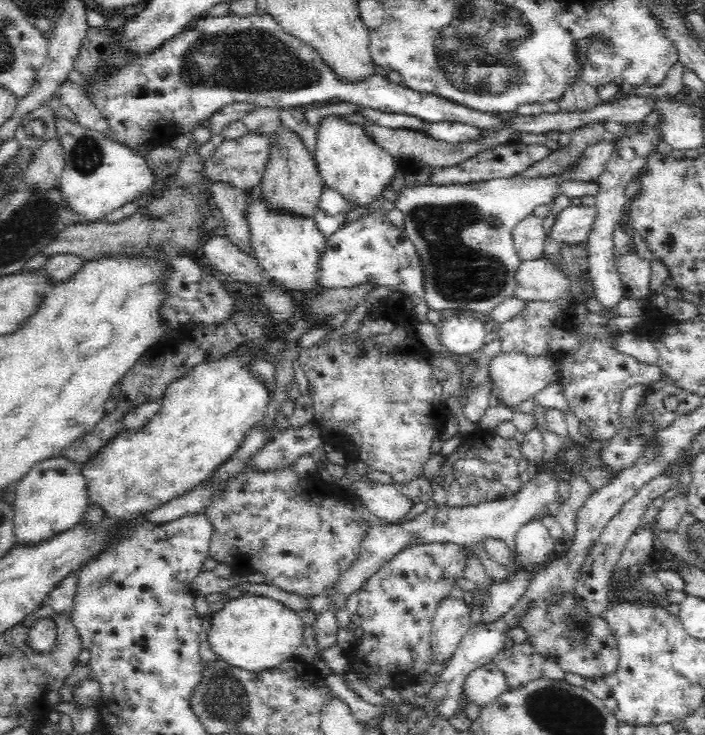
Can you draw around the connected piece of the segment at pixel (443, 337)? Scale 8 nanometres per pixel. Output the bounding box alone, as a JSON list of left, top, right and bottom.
[440,313,489,355]

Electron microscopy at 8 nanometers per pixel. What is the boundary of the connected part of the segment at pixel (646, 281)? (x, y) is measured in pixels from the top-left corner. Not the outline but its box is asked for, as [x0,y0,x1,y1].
[615,252,650,299]

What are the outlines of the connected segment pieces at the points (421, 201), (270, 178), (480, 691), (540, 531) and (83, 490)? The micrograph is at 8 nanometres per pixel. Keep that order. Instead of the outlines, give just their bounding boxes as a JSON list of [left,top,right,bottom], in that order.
[[394,170,569,315],[260,124,325,217],[463,662,507,707],[513,519,556,573],[13,455,88,545]]

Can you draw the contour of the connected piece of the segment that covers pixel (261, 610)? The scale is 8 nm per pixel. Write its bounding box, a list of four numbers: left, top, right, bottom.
[208,594,306,670]

